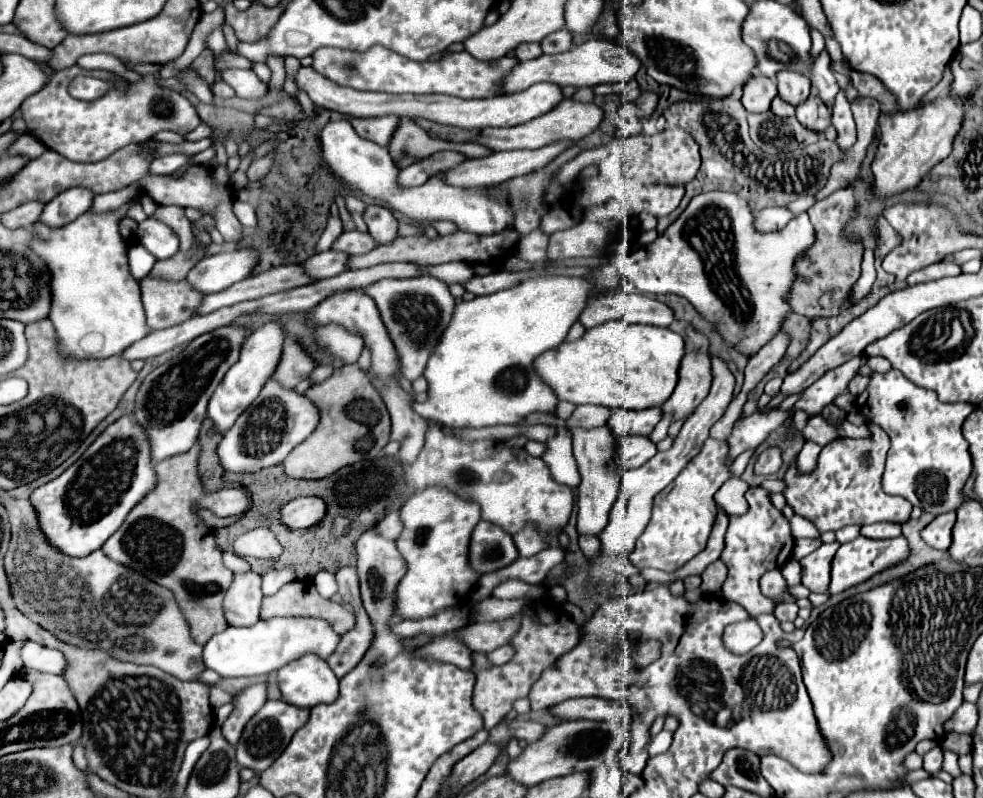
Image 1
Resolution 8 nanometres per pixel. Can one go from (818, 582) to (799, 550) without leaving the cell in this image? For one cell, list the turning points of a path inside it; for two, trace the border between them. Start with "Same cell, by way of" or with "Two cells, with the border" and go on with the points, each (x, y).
Two cells, with the border (799, 560), (802, 559), (802, 557), (809, 555), (812, 551), (815, 551), (819, 546), (822, 546), (823, 544)

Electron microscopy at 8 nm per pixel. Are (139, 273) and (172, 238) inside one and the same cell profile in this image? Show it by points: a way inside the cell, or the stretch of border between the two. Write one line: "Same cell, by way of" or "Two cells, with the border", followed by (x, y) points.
Two cells, with the border (135, 241), (140, 242), (142, 245), (144, 245), (146, 249), (157, 260)

